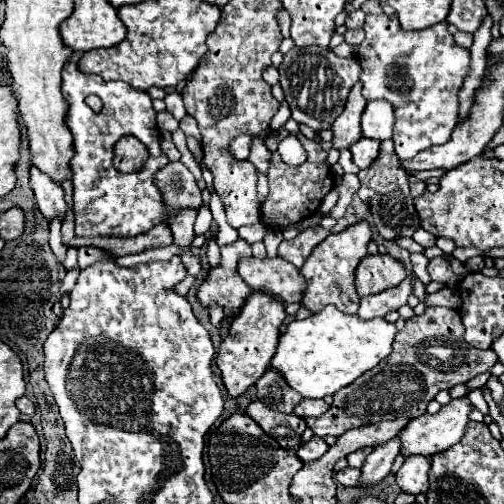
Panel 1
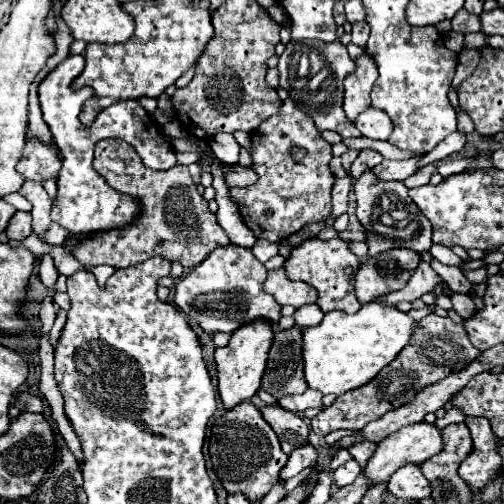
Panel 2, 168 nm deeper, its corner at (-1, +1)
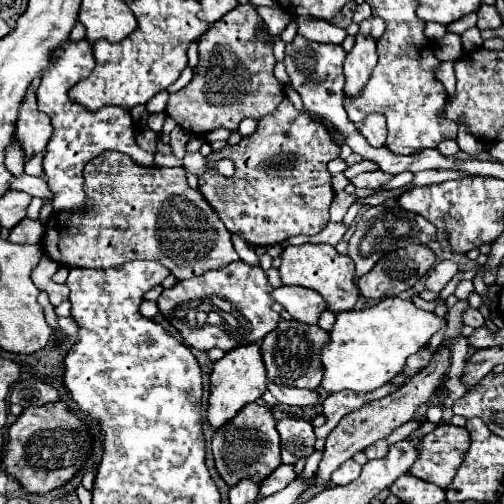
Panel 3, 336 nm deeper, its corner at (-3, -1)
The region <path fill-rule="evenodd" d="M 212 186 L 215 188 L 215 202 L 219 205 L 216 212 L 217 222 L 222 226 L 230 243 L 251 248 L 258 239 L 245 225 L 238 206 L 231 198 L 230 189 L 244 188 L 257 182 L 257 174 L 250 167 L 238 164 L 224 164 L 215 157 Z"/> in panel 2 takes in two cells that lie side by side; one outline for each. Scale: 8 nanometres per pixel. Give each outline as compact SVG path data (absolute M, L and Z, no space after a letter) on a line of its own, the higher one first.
M215 157L213 171L211 172L211 176L213 176L212 186L215 188L214 200L219 205L219 210L216 212L217 222L219 226L224 228L225 235L229 237L230 243L251 248L258 238L243 222L238 206L235 200L231 198L230 187L225 185L223 175L218 169L218 163L220 160Z
M218 163L218 169L223 175L225 185L232 188L244 188L257 182L257 174L250 167L240 166L238 164Z

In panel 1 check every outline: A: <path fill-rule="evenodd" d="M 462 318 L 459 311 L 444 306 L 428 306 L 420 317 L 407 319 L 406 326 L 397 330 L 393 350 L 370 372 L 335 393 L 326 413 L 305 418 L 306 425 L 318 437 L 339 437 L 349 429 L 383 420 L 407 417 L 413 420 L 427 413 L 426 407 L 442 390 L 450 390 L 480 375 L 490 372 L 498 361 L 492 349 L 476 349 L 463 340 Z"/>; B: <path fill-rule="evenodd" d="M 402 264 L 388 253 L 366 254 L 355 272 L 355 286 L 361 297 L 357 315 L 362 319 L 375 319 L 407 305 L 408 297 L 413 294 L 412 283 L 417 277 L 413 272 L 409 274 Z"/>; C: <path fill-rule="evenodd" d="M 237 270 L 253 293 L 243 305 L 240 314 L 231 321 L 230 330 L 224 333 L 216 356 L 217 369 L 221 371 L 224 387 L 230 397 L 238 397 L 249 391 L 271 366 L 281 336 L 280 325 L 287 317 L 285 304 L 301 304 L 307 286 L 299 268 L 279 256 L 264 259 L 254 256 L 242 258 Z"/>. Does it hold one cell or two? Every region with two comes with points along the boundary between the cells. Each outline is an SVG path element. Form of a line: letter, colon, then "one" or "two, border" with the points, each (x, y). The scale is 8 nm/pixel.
A: one
B: two, border (409, 274), (394, 286), (361, 297)
C: two, border (253, 292), (262, 290), (284, 304)

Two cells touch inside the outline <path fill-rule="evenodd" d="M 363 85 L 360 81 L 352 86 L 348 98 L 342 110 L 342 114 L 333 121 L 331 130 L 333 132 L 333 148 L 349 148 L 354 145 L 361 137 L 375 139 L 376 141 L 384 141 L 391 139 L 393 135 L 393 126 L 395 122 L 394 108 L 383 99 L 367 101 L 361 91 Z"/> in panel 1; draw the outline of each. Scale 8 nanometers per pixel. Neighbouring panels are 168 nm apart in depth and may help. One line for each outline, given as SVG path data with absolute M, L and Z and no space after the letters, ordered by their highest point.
M360 81L352 86L342 110L342 114L333 121L333 148L349 148L361 137L361 115L367 104L367 99L362 95L363 85Z
M383 99L367 101L361 115L363 137L384 141L391 139L394 126L394 108Z

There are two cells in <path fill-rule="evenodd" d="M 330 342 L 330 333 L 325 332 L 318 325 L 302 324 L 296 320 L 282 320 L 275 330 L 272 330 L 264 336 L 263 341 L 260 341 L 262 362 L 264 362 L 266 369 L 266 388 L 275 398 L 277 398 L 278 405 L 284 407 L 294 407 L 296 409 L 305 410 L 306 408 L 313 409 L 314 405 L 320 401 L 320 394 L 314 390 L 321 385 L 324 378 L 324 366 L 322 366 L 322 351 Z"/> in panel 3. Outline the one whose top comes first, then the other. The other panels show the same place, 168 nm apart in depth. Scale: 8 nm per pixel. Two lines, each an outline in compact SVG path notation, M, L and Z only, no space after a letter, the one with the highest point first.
M279 319L277 328L259 342L268 381L283 386L315 390L324 378L322 351L328 342L330 333L318 325L302 324L293 319Z
M266 381L266 388L277 398L278 405L284 407L294 407L301 410L313 409L314 405L320 402L320 394L314 390L283 386L270 381Z

